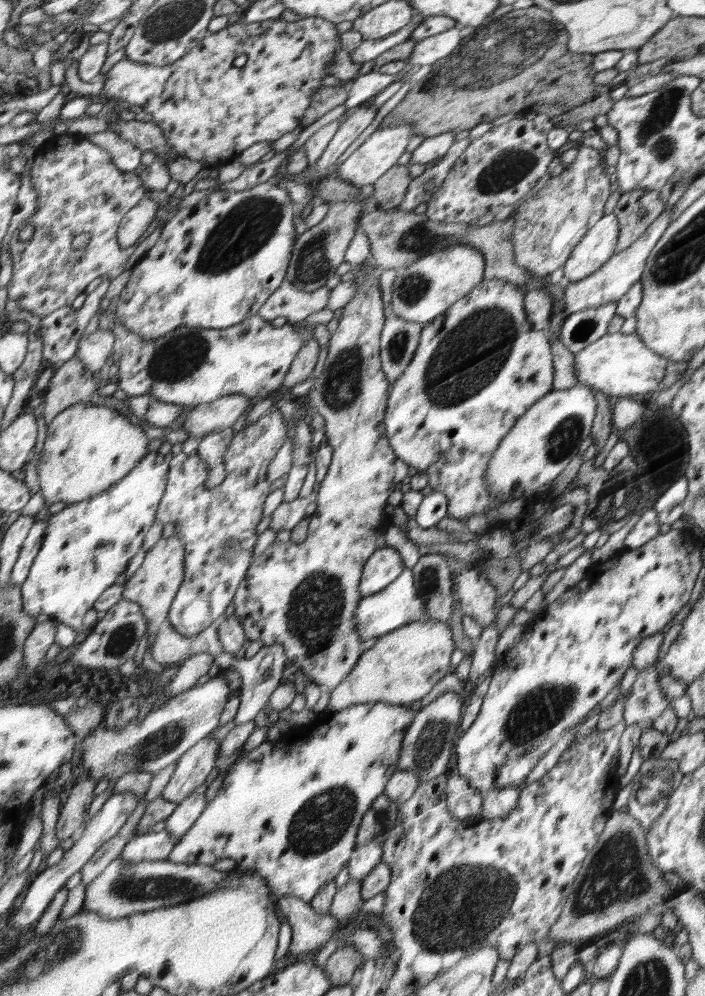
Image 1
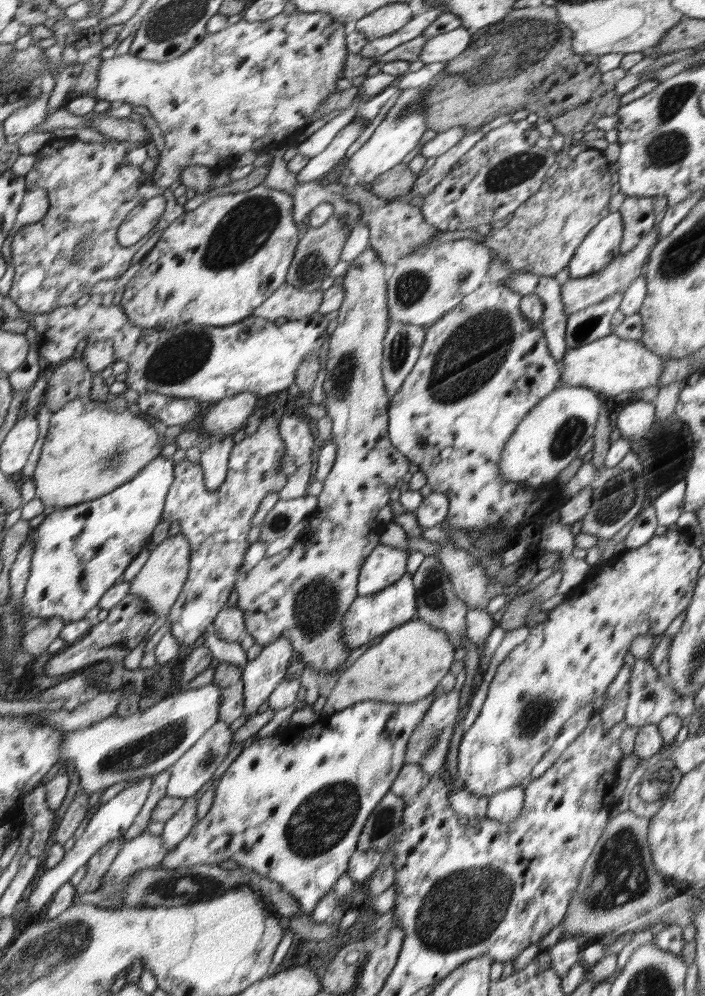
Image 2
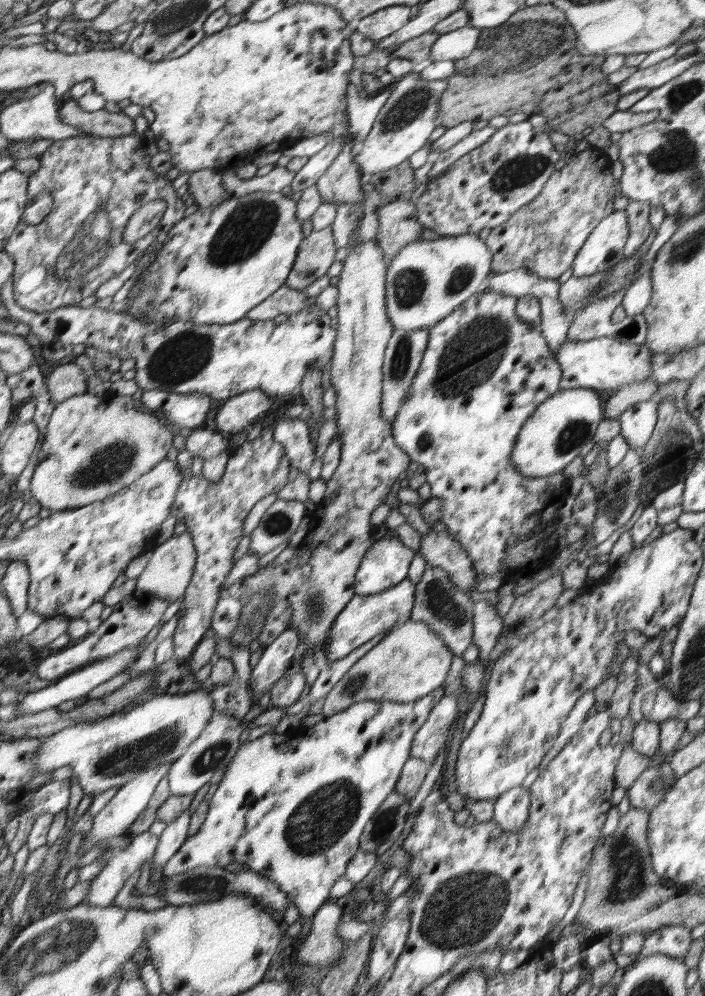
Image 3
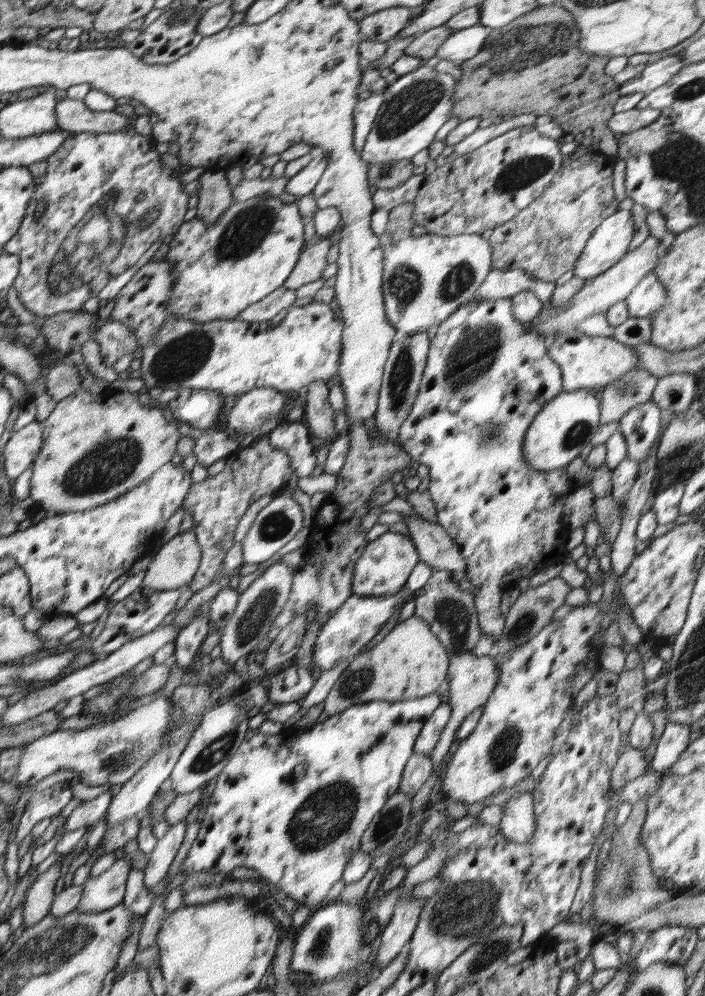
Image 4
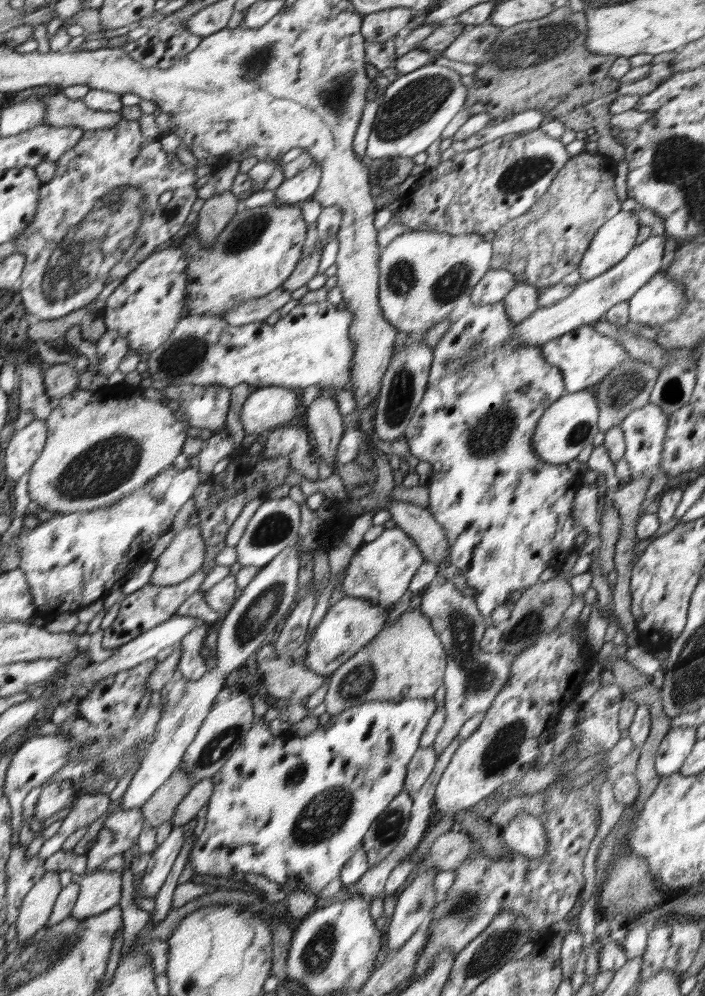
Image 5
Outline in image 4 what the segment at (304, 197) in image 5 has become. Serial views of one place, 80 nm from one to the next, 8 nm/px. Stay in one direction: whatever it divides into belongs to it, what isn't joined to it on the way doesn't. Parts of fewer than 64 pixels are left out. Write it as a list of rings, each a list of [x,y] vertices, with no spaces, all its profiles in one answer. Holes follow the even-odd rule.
[[[316,147],[310,154],[312,156],[310,163],[301,172],[298,172],[298,175],[291,176],[285,186],[284,192],[288,192],[298,199],[314,190],[326,169],[328,156],[324,154],[324,150]]]

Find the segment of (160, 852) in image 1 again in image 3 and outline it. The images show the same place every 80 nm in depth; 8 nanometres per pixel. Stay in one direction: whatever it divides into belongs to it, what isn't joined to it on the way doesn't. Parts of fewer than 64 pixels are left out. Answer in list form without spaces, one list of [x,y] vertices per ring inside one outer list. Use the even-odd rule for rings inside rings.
[[[146,831],[133,837],[125,849],[115,851],[96,878],[92,879],[84,903],[101,907],[114,904],[114,898],[130,875],[144,862],[152,863],[158,842],[156,835]]]

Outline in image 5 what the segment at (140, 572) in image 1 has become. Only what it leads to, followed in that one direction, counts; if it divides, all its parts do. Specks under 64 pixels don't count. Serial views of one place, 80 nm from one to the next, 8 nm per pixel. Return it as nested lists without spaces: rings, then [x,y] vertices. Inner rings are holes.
[[[186,526],[158,556],[157,568],[149,583],[172,586],[190,579],[194,573],[204,568],[206,549],[204,534],[200,527]]]

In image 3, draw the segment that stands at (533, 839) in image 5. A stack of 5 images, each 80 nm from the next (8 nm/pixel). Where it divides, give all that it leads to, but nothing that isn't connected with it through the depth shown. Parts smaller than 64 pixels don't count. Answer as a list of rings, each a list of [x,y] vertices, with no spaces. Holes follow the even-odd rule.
[[[518,785],[495,798],[492,819],[501,825],[504,832],[515,833],[527,821],[529,808],[530,793],[528,789]]]

